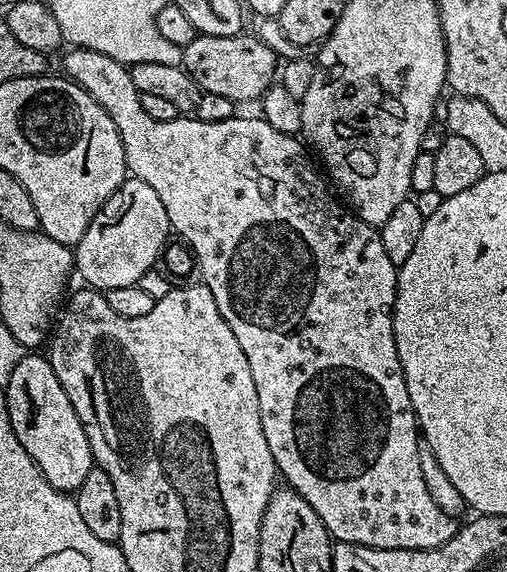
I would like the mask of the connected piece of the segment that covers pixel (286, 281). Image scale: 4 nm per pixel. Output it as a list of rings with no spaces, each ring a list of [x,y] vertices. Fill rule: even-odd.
[[[76,47],[68,52],[63,59],[62,74],[78,87],[86,89],[93,101],[97,101],[97,105],[101,105],[105,113],[109,113],[123,142],[128,172],[134,178],[145,181],[145,185],[150,185],[157,192],[157,197],[161,197],[161,205],[165,205],[172,232],[194,253],[198,278],[203,278],[200,279],[202,286],[207,287],[209,293],[213,293],[213,301],[217,301],[221,317],[229,321],[229,329],[233,329],[233,337],[237,337],[241,350],[249,361],[249,369],[253,372],[253,385],[257,385],[261,429],[265,429],[265,441],[269,441],[269,453],[273,453],[278,474],[287,478],[284,479],[286,486],[305,497],[309,505],[313,505],[313,513],[321,517],[332,540],[340,543],[356,543],[377,549],[433,549],[445,545],[445,541],[453,537],[457,519],[443,512],[440,505],[433,501],[421,475],[418,456],[421,432],[419,423],[415,420],[413,401],[409,401],[409,389],[405,385],[405,373],[401,369],[401,357],[397,357],[397,341],[393,337],[393,309],[399,273],[393,261],[389,261],[385,254],[385,245],[381,245],[378,230],[361,221],[354,211],[336,198],[320,168],[311,164],[312,156],[308,148],[302,142],[299,144],[300,140],[296,136],[273,129],[273,125],[266,123],[262,117],[232,117],[225,121],[201,121],[197,117],[180,117],[173,121],[153,121],[153,117],[149,117],[149,113],[141,109],[139,90],[133,85],[130,70],[124,64],[113,61],[113,57],[105,57],[105,53],[97,53],[84,47]]]

